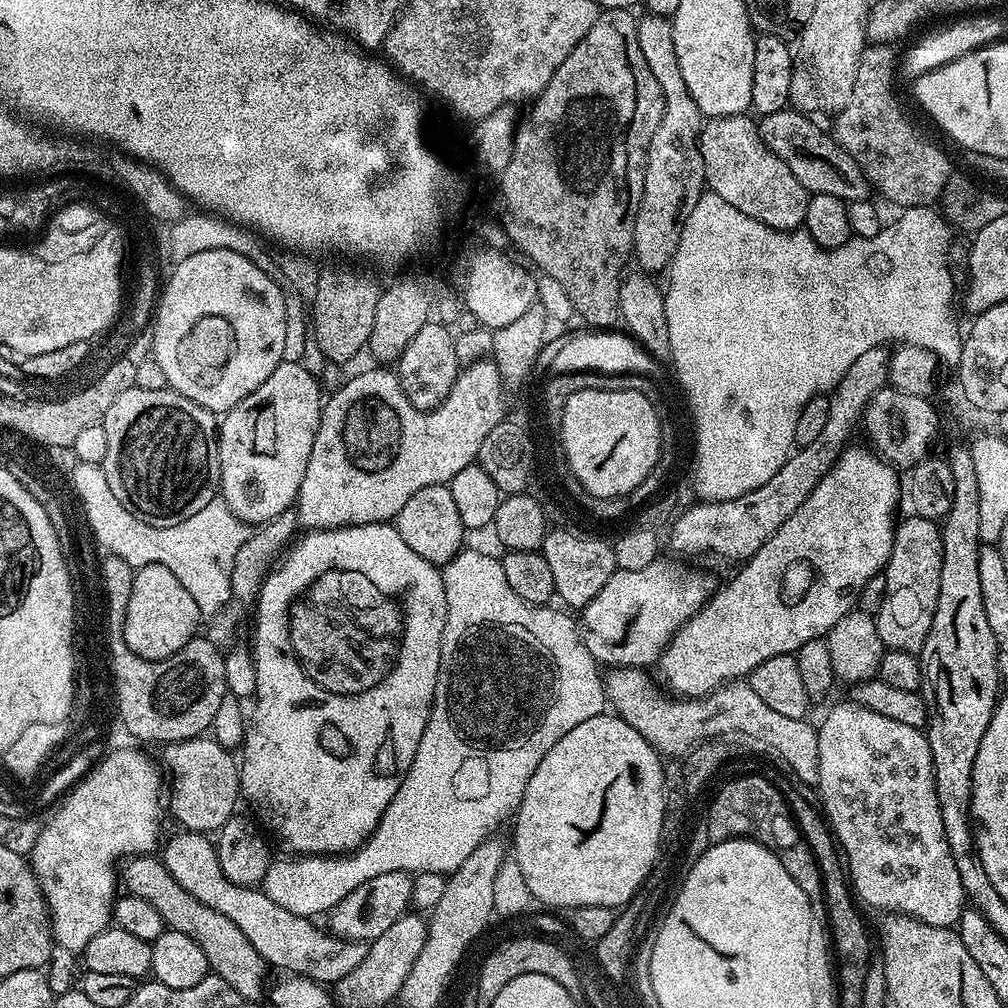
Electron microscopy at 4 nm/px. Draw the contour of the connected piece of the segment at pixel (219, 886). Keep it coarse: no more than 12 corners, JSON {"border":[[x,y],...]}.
{"border":[[215,843],[162,844],[174,882],[226,914],[265,965],[325,986],[362,959],[259,887],[222,874]]}

